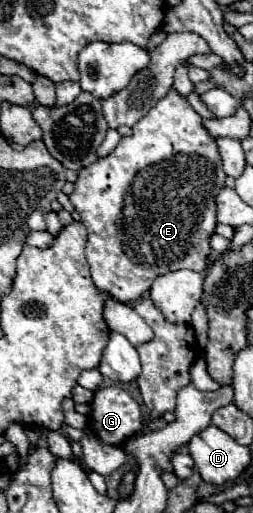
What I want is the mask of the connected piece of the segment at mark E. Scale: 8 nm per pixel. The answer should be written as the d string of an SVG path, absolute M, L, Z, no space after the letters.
M170 90L142 120L134 124L134 134L122 138L118 146L96 164L82 168L70 194L70 202L86 224L86 260L90 264L94 286L110 300L138 300L150 290L152 280L176 268L190 268L196 272L206 270L206 256L212 252L208 246L216 226L214 198L224 186L222 160L216 152L214 138L202 128L202 116L192 106Z

